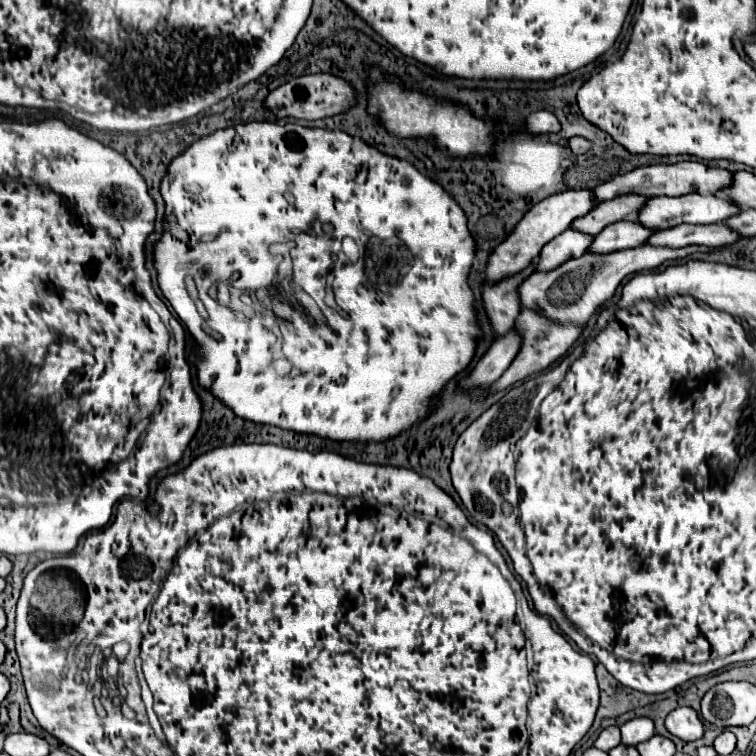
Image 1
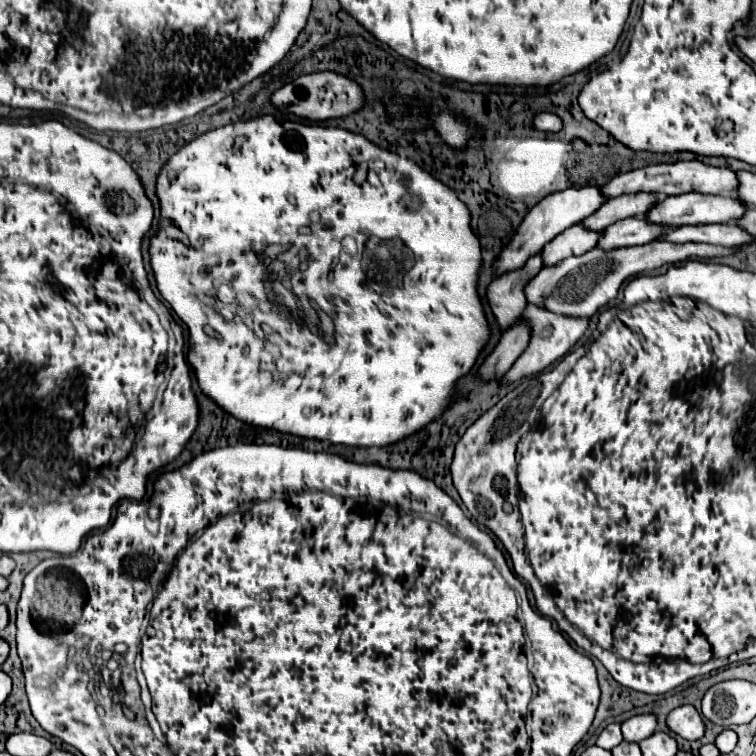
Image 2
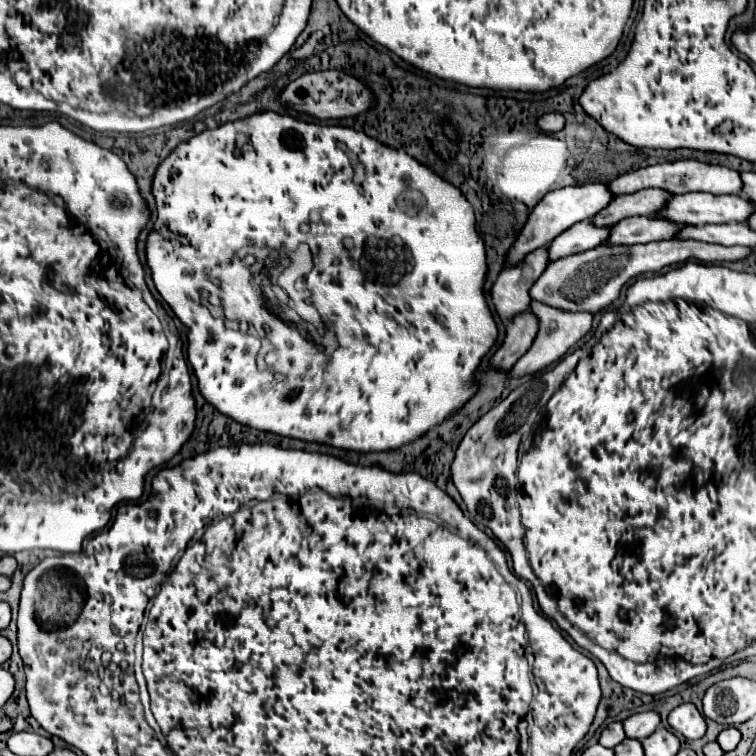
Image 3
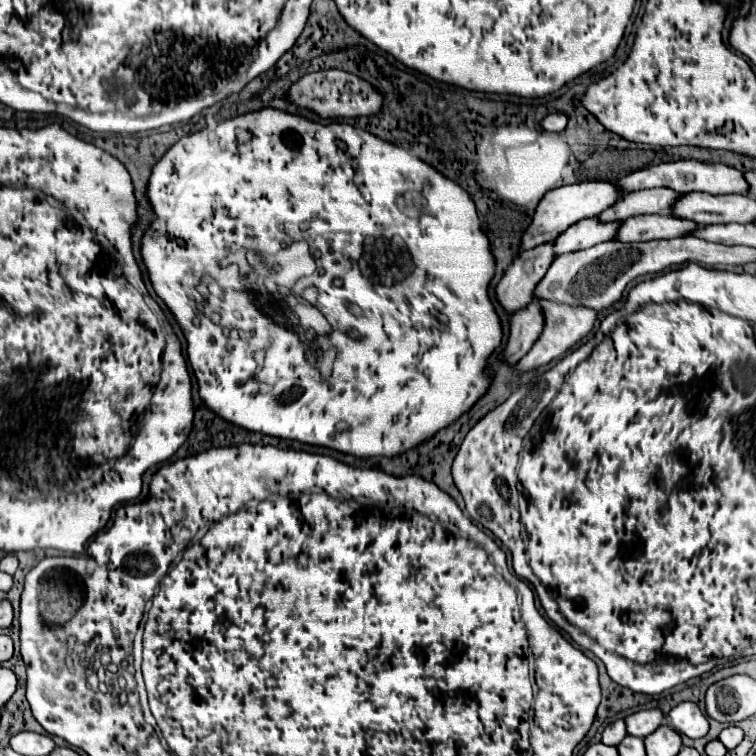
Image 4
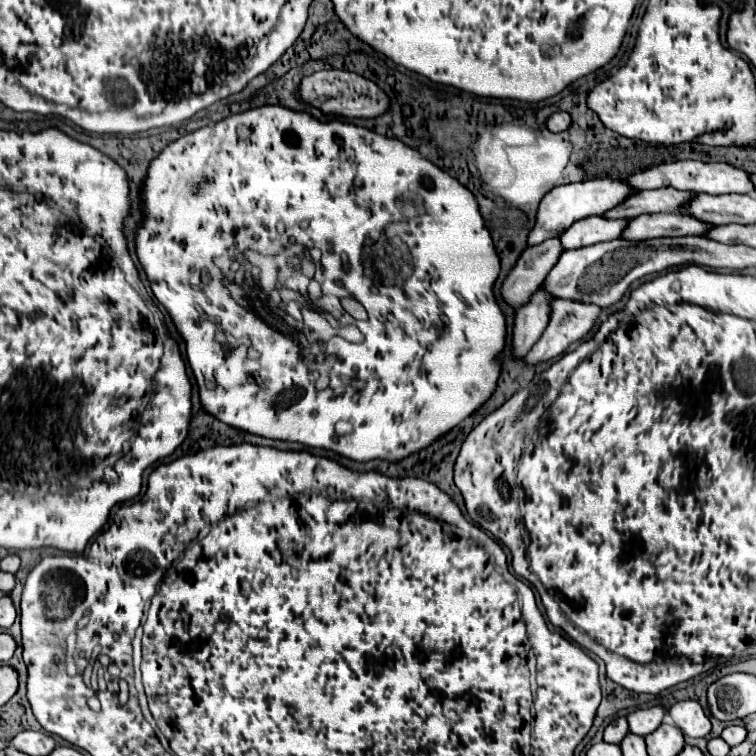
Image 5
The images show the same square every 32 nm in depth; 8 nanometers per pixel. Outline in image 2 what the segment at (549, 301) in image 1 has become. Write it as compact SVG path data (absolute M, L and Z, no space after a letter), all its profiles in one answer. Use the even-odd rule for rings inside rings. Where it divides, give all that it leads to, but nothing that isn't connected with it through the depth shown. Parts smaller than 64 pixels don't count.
M650 242L642 246L630 246L630 248L612 248L602 250L594 248L588 250L582 256L570 256L566 260L560 260L554 266L544 268L536 278L532 278L532 284L526 288L526 296L530 304L542 304L552 312L568 314L568 316L592 316L602 306L606 306L610 300L618 296L620 286L624 280L638 276L640 272L652 272L662 268L664 264L676 264L684 262L688 258L722 258L732 256L740 248L724 248L714 244L670 244L670 242Z

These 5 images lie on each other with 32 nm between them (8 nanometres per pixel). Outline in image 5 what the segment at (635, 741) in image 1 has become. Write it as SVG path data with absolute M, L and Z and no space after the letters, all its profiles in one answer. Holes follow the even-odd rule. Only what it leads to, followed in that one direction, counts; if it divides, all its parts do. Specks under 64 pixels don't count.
M652 706L652 708L630 712L626 716L626 720L630 724L630 732L634 732L638 736L646 736L646 734L654 732L662 724L664 716L666 716L666 708L664 706Z

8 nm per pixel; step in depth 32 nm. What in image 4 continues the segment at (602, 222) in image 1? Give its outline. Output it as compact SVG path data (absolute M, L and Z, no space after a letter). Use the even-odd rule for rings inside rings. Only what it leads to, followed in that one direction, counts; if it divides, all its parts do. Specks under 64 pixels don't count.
M670 188L628 192L612 208L604 210L598 218L604 222L614 222L614 220L626 220L626 218L638 216L638 214L670 214L678 200L680 200L680 194Z

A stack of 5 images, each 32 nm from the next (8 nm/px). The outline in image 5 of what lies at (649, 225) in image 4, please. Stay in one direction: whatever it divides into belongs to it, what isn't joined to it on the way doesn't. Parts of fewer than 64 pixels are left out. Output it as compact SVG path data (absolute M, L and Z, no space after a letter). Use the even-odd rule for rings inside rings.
M652 214L652 216L636 216L630 220L628 228L622 232L624 238L632 240L650 240L664 236L706 236L714 224L702 222L690 214Z

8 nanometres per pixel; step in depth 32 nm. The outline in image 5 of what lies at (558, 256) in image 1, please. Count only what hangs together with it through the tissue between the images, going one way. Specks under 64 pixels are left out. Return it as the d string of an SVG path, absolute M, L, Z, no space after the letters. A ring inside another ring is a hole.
M588 216L588 218L576 220L560 236L560 240L564 240L564 250L590 246L596 242L620 238L626 226L628 226L628 220L608 220L606 216Z

